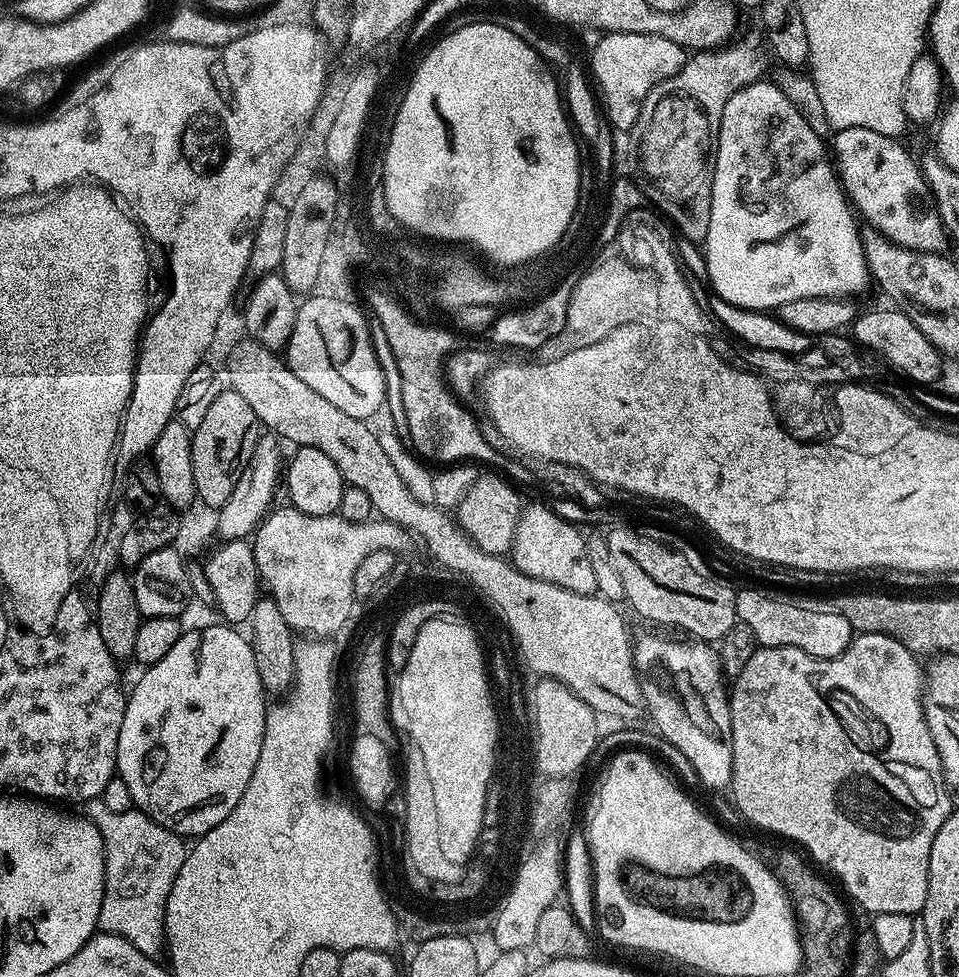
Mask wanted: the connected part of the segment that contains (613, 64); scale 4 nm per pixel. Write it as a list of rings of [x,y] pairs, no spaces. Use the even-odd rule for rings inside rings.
[[[609,32],[601,35],[598,46],[590,49],[590,56],[592,72],[596,75],[596,84],[601,92],[599,95],[606,109],[607,123],[609,120],[613,129],[628,132],[638,118],[646,94],[650,94],[650,90],[654,90],[658,82],[678,74],[686,59],[686,52],[667,38],[650,34]]]

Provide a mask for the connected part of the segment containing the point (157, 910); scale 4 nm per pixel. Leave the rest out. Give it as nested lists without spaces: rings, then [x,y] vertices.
[[[98,798],[87,801],[86,815],[98,826],[104,843],[104,897],[98,928],[130,941],[142,954],[156,958],[165,951],[164,911],[170,886],[182,870],[185,841],[177,832],[154,822],[145,812],[109,810]]]

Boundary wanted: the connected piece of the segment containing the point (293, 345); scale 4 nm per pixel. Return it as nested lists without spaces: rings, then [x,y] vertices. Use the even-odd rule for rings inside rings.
[[[315,294],[307,299],[296,310],[294,330],[286,349],[287,366],[302,378],[302,382],[306,382],[306,386],[310,386],[310,390],[318,390],[326,402],[338,406],[342,414],[364,421],[386,404],[384,368],[372,345],[369,317],[364,317],[351,299],[339,300]]]

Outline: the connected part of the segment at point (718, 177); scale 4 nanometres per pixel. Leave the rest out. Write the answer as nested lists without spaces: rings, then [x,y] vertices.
[[[761,78],[755,84],[738,90],[738,94],[734,94],[730,98],[730,102],[726,102],[726,110],[722,110],[722,122],[716,143],[716,169],[712,179],[710,230],[702,245],[707,268],[706,280],[712,283],[711,291],[715,295],[721,296],[726,302],[739,308],[775,310],[786,302],[794,302],[794,298],[855,297],[855,292],[862,291],[867,284],[870,284],[868,263],[860,241],[861,225],[856,224],[857,217],[854,215],[850,201],[838,179],[837,169],[826,151],[825,141],[818,134],[814,134],[814,130],[810,130],[810,126],[806,126],[806,118],[802,118],[802,114],[798,114],[798,110],[794,110],[794,102],[790,102],[790,98],[786,98],[786,94],[782,94],[779,83],[767,84],[766,81],[767,79]]]

